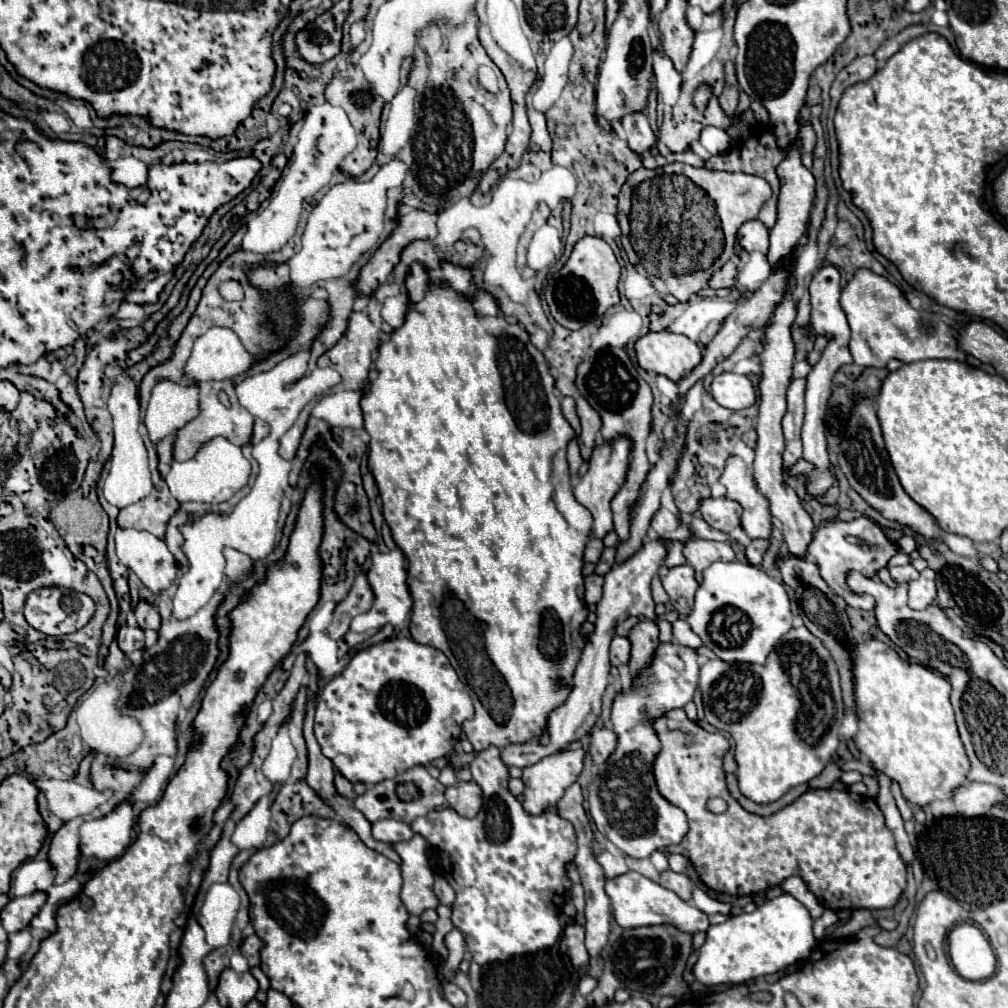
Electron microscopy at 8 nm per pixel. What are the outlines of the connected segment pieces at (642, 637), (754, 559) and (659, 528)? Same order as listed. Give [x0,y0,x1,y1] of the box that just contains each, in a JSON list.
[[629,620,659,678],[745,540,769,566],[651,508,679,538]]

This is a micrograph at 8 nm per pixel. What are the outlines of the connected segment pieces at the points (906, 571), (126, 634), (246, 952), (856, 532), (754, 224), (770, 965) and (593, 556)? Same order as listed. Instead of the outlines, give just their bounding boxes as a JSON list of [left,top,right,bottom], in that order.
[[889,564,919,584],[117,624,145,654],[241,934,263,966],[807,516,897,610],[741,220,769,252],[693,894,817,986],[585,538,603,564]]

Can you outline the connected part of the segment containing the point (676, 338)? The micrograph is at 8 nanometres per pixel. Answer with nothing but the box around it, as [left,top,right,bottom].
[635,332,703,382]

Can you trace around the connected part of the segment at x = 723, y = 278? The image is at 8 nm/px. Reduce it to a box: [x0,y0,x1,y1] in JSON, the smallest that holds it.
[709,262,737,288]

